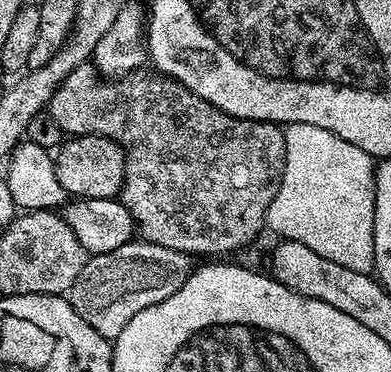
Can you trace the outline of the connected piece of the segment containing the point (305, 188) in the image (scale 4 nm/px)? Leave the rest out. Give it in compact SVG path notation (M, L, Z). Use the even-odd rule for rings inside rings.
M298 122L288 123L284 127L285 131L285 167L281 173L281 183L275 192L275 200L271 200L271 208L267 208L265 217L266 227L274 230L278 239L286 242L298 242L307 244L311 252L319 252L323 260L335 260L335 264L343 264L343 268L351 268L351 272L360 274L373 274L373 261L375 260L375 160L363 148L351 144L351 140L343 140L343 136L335 136L335 132L327 132L327 128L319 128L315 124L299 124Z

